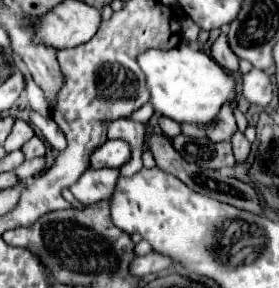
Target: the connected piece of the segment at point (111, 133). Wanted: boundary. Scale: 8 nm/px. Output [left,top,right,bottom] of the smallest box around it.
[108,118,146,168]

